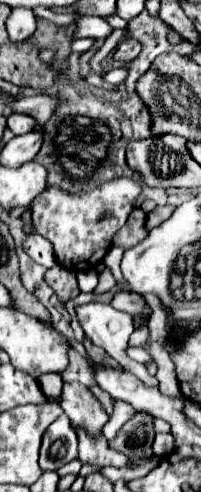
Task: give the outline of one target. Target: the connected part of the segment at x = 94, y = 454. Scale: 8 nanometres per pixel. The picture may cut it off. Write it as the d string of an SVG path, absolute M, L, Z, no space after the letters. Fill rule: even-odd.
M77 431L77 437L79 437L81 463L91 463L91 465L99 465L99 467L107 467L107 465L125 467L127 465L127 457L121 455L119 451L113 451L107 445L107 439L103 435L101 435L101 439L89 439L89 435L85 435L85 431Z

